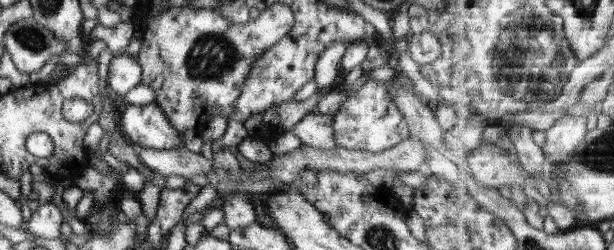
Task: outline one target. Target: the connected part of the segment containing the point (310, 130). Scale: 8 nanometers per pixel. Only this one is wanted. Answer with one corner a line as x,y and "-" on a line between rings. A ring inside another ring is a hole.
309,113
293,126
291,131
300,138
302,145
320,150
336,149
332,115

